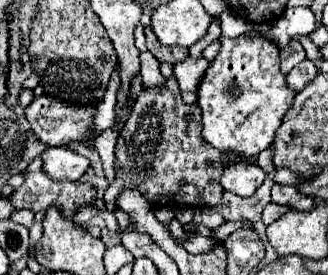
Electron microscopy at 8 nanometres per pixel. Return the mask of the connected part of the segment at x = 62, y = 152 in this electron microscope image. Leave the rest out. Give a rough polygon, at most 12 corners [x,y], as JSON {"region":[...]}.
{"region":[[64,146],[42,152],[52,180],[76,182],[90,166],[88,158]]}

